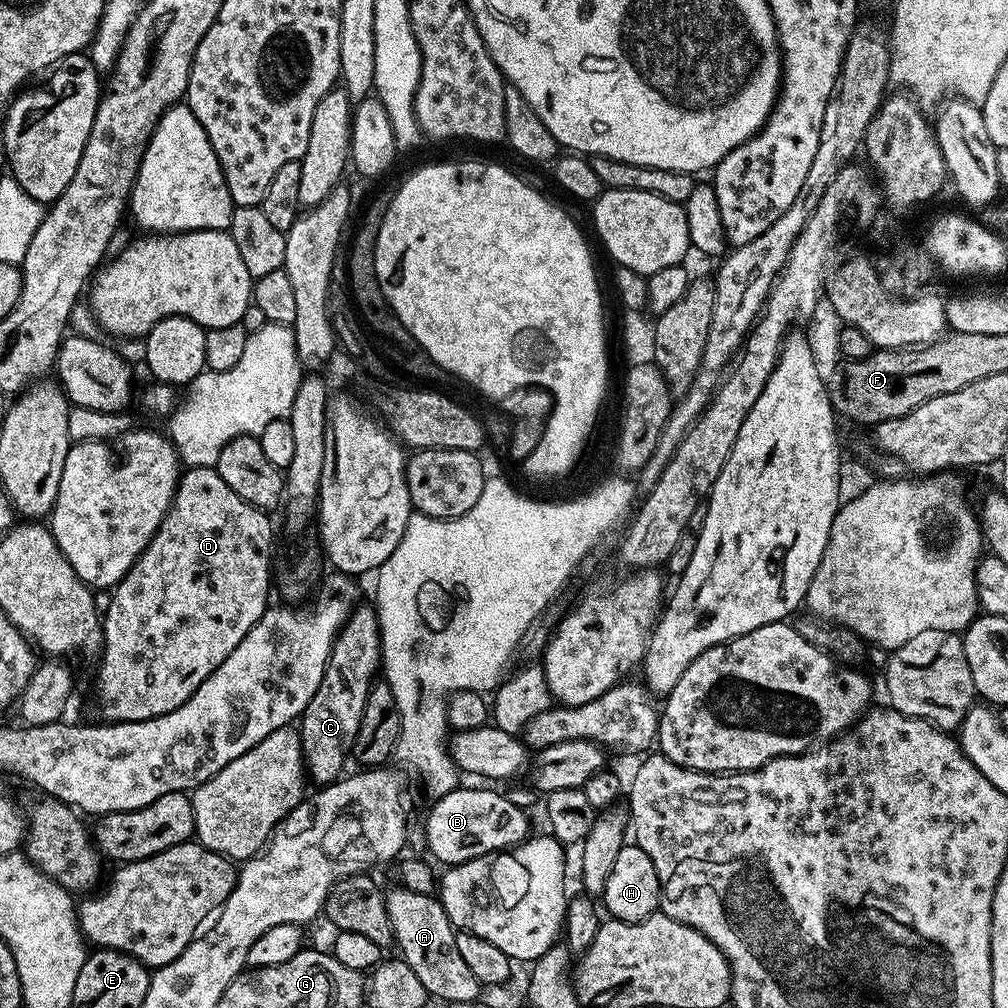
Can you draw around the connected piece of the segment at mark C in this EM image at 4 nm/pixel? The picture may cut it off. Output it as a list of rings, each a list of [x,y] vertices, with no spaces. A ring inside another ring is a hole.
[[[357,603],[336,635],[322,682],[298,722],[306,772],[318,786],[331,784],[345,771],[344,764],[350,758],[361,726],[366,698],[382,668],[380,623],[375,607],[364,603]]]

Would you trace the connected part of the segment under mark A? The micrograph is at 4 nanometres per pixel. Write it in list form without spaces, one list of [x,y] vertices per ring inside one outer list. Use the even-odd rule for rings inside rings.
[[[403,886],[395,887],[387,889],[384,897],[386,914],[390,918],[392,927],[392,939],[395,947],[400,947],[399,955],[408,963],[410,970],[414,970],[414,974],[418,974],[422,986],[426,986],[429,997],[436,999],[437,996],[438,999],[445,1000],[449,1005],[454,1002],[470,1002],[481,999],[482,986],[478,982],[478,978],[474,978],[473,972],[466,967],[466,961],[462,959],[462,953],[458,951],[457,929],[452,927],[450,918],[439,899],[435,895],[418,894]]]

